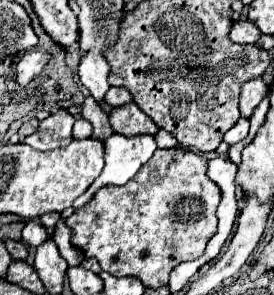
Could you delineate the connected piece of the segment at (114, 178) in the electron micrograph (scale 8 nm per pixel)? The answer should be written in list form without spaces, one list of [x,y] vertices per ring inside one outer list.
[[[112,134],[104,142],[104,152],[106,152],[106,164],[102,174],[92,182],[88,192],[84,196],[78,196],[74,208],[82,208],[92,200],[92,196],[104,188],[104,186],[124,186],[128,180],[136,176],[136,172],[142,168],[142,164],[152,158],[156,150],[156,142],[152,136],[122,136],[122,134]]]

